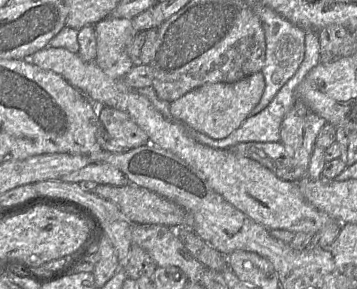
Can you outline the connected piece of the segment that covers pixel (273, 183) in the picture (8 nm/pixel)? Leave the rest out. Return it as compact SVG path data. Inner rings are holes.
M49 46L26 60L60 75L96 103L127 113L146 132L150 143L175 154L201 172L212 189L225 201L268 230L283 229L293 233L316 234L328 222L333 221L305 200L296 182L281 180L260 163L236 155L228 149L215 149L197 142L189 135L184 124L166 119L145 96L130 88L122 79L110 78L95 61L85 62L79 54Z

